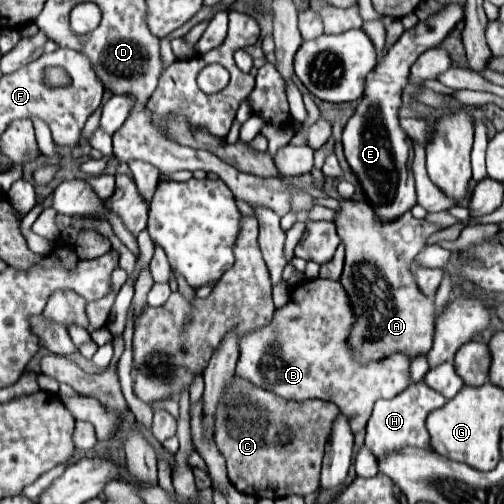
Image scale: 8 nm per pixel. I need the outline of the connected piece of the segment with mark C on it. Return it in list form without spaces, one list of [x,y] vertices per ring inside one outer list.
[[[233,375],[215,415],[215,443],[227,459],[229,479],[239,491],[255,497],[313,493],[319,487],[323,449],[337,413],[337,405],[329,401],[287,401]]]

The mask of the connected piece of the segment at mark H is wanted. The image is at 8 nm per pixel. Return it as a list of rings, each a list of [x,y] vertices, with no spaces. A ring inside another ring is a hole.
[[[423,381],[409,385],[409,389],[401,391],[393,399],[379,399],[373,407],[373,415],[367,423],[367,437],[365,445],[373,451],[375,457],[381,457],[385,451],[397,451],[407,445],[415,445],[421,449],[429,449],[429,433],[425,427],[427,415],[445,405],[445,397],[431,387],[427,387]]]

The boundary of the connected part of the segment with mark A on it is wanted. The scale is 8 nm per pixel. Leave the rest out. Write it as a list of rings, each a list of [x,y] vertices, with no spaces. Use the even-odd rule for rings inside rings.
[[[341,201],[335,225],[345,243],[345,269],[339,281],[357,315],[349,337],[355,357],[359,361],[379,361],[395,351],[409,357],[427,353],[433,341],[435,305],[433,297],[425,297],[417,289],[413,259],[425,247],[427,235],[439,229],[415,219],[411,211],[397,217],[397,221],[381,221],[367,201]],[[363,339],[371,341],[371,347],[363,347]]]

